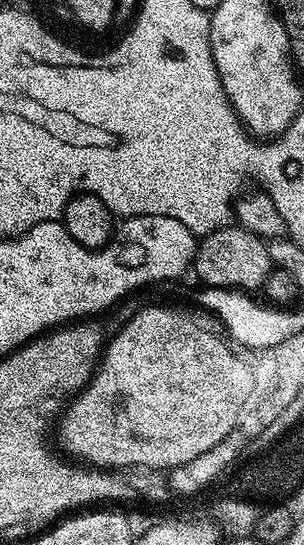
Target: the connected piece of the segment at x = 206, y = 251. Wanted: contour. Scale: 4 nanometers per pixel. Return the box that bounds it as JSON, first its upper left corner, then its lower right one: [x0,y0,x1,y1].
[194,227,272,291]

